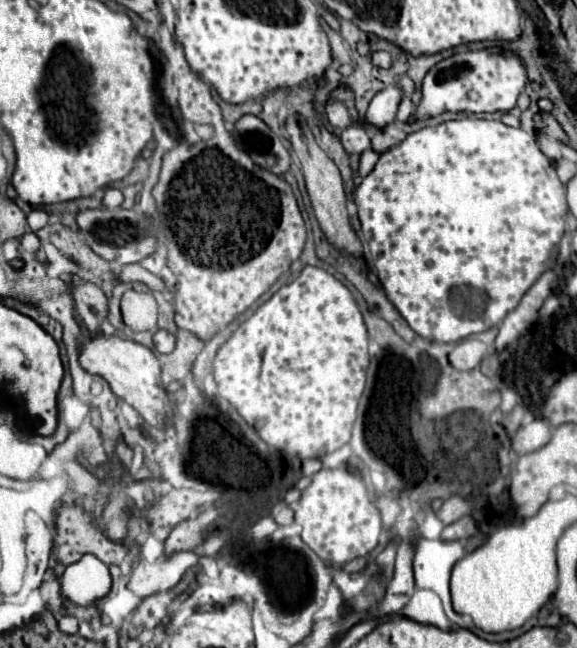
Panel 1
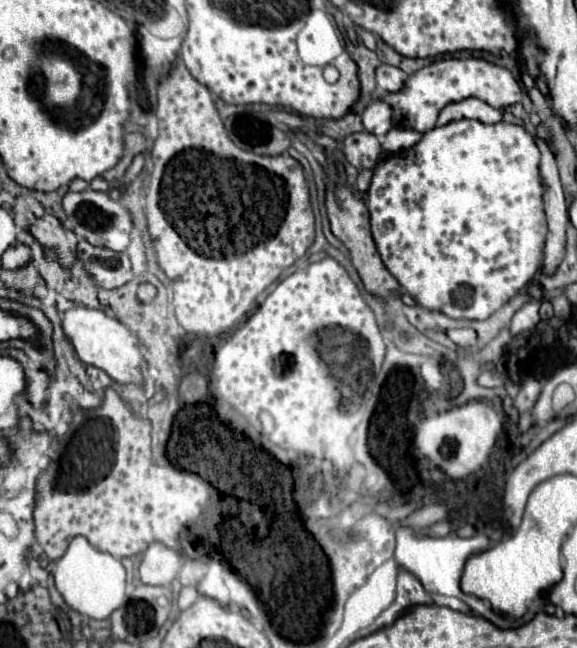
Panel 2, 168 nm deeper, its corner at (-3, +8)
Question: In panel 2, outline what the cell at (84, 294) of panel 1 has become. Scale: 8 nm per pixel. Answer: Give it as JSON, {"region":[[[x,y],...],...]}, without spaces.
{"region":[[[44,213],[42,217],[36,217],[32,225],[26,227],[26,231],[46,249],[50,249],[62,267],[70,269],[76,261],[76,245],[78,239],[74,231],[68,231],[54,215]]]}

